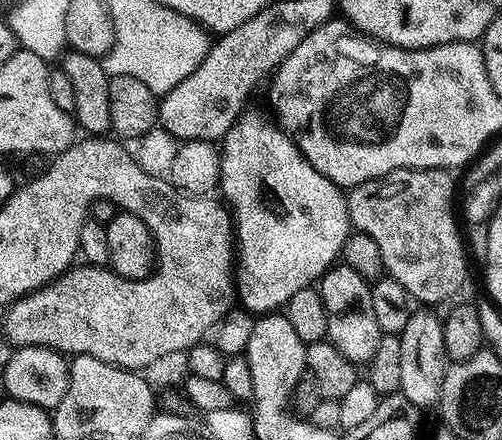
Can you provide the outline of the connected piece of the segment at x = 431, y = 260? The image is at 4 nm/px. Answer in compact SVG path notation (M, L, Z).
M400 168L386 176L380 176L374 180L363 182L357 188L352 189L348 193L347 199L349 202L349 222L356 231L363 234L371 234L371 238L375 238L375 242L379 246L379 254L383 254L383 262L385 263L385 272L388 275L394 276L399 282L399 286L403 286L409 292L410 297L414 301L417 300L418 305L433 306L429 304L441 304L444 300L452 301L457 291L465 284L465 275L469 272L469 264L465 261L467 257L467 244L463 239L462 229L459 227L459 220L453 217L453 180L448 171L443 168Z

